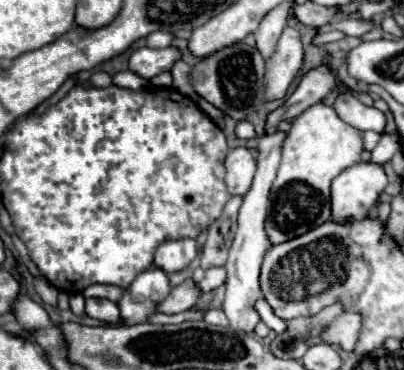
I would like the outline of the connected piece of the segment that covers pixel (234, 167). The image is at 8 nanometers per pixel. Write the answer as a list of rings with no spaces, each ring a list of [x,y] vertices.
[[[234,148],[226,156],[226,186],[228,194],[244,196],[252,186],[256,172],[256,158],[248,148]]]

